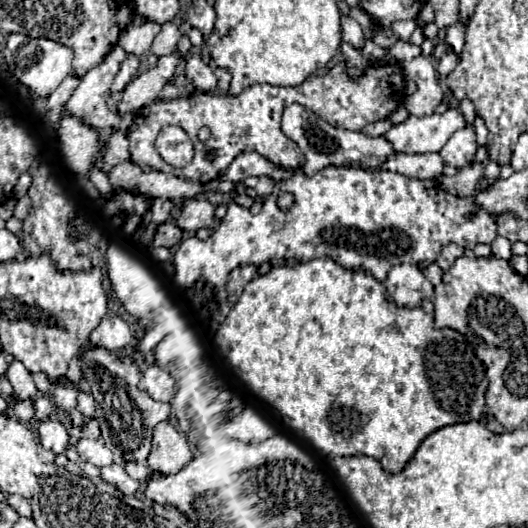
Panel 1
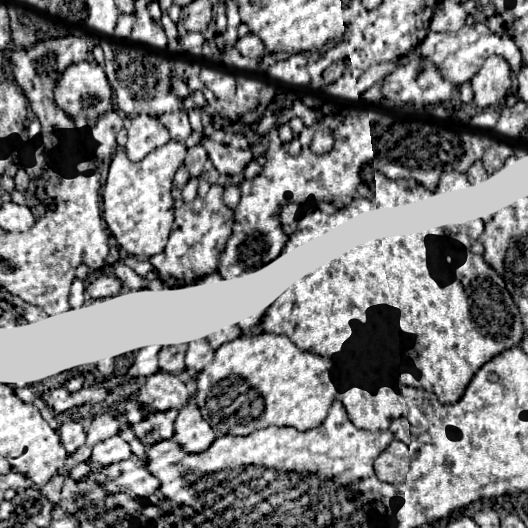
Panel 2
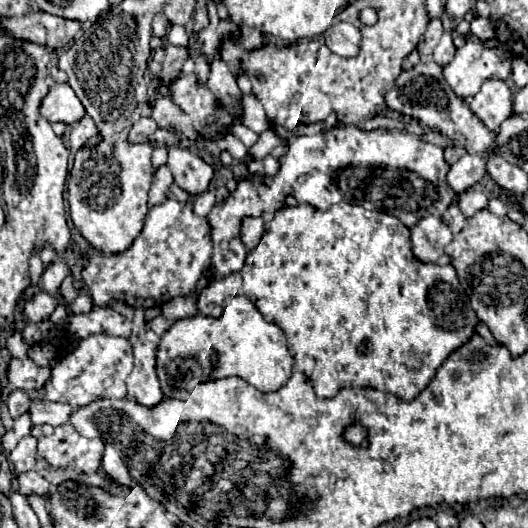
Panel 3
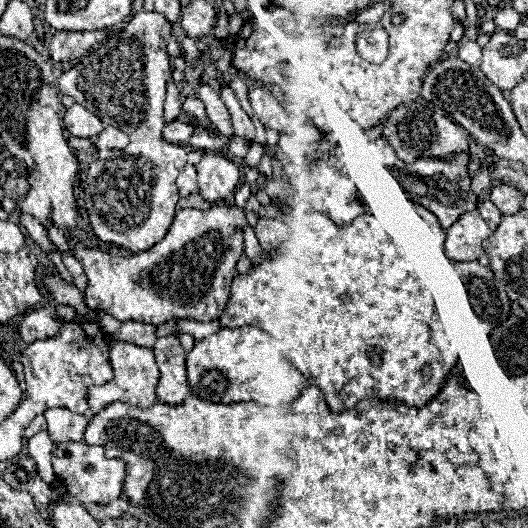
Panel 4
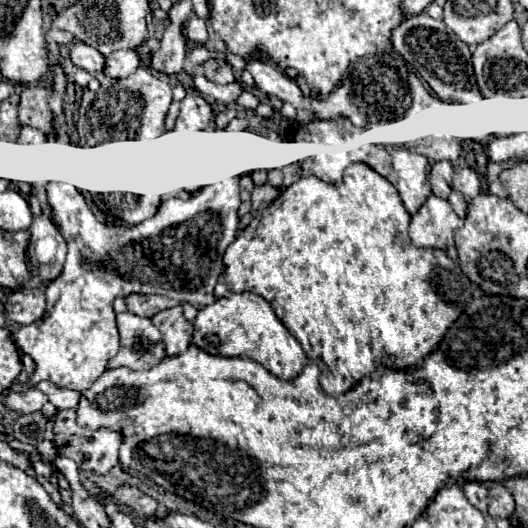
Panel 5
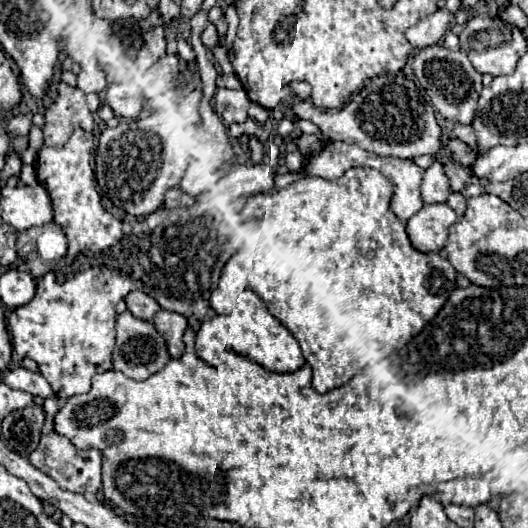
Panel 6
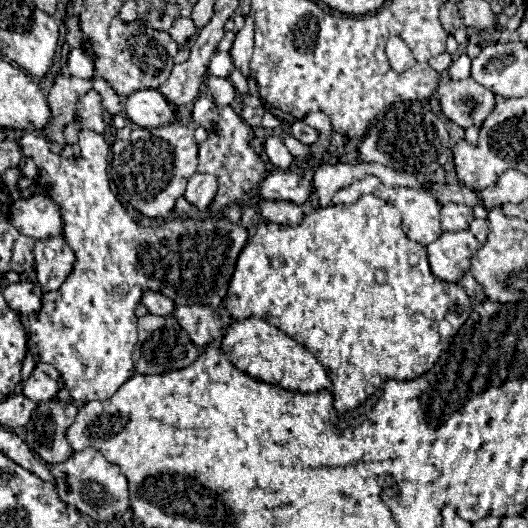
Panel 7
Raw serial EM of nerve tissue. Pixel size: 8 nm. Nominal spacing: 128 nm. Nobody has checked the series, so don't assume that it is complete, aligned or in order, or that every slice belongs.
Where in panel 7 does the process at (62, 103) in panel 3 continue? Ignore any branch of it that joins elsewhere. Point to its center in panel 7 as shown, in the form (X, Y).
(149, 108)

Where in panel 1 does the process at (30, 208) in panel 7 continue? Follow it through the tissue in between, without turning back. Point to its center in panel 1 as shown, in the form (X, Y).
(1, 247)

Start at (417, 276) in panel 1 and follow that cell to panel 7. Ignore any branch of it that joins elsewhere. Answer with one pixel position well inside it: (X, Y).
(450, 257)

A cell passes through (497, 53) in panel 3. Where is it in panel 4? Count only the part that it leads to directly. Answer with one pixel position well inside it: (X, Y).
(506, 60)

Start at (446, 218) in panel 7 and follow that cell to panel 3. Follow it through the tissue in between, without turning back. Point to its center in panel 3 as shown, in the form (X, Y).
(472, 168)

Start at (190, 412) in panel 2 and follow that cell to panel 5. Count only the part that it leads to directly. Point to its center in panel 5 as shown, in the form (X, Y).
(178, 331)

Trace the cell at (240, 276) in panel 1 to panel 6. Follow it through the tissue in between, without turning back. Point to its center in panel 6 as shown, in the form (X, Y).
(259, 205)

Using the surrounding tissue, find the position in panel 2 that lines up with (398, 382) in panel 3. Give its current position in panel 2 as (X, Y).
(434, 379)

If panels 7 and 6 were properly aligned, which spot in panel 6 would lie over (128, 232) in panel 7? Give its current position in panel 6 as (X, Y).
(113, 224)

